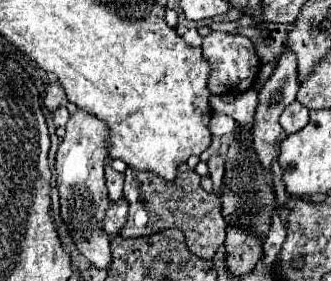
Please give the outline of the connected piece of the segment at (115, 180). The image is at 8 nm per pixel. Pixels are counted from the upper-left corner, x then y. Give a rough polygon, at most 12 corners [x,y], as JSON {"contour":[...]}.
{"contour":[[106,164],[110,200],[122,196],[124,174]]}

